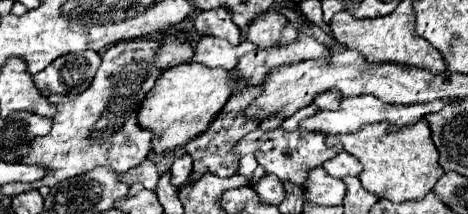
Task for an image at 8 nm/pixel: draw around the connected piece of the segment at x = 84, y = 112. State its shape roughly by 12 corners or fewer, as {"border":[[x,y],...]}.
{"border":[[163,40],[119,42],[85,92],[49,96],[53,130],[23,164],[55,184],[151,152],[137,114]]}

